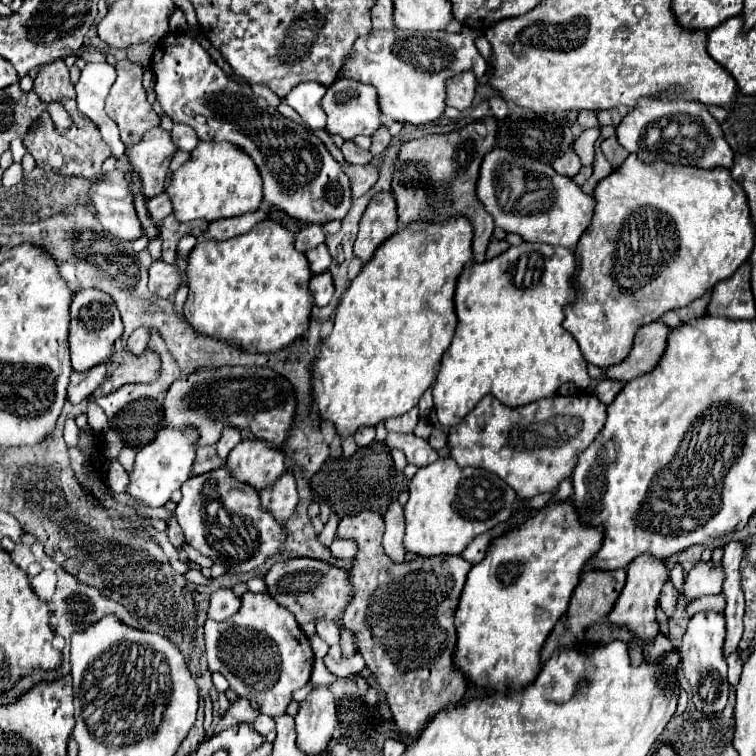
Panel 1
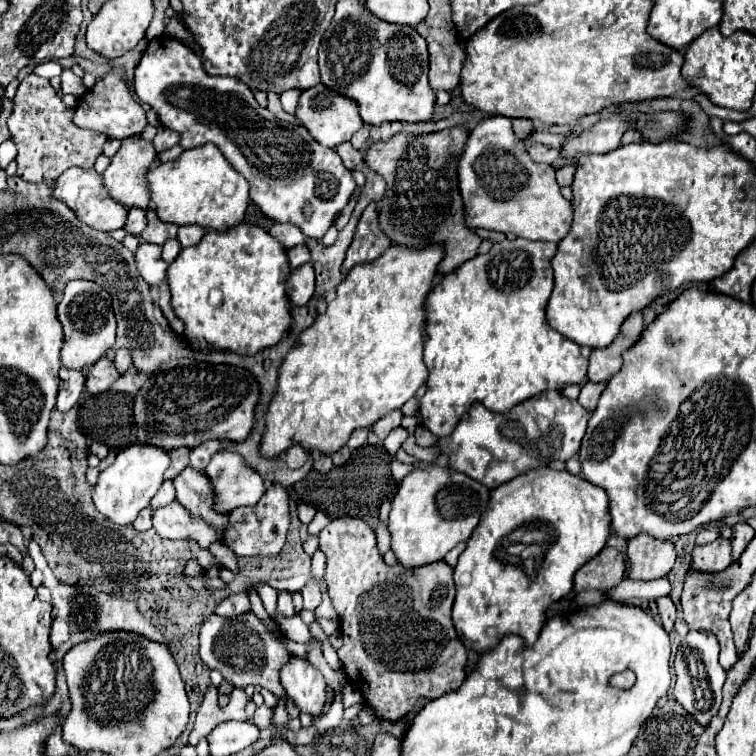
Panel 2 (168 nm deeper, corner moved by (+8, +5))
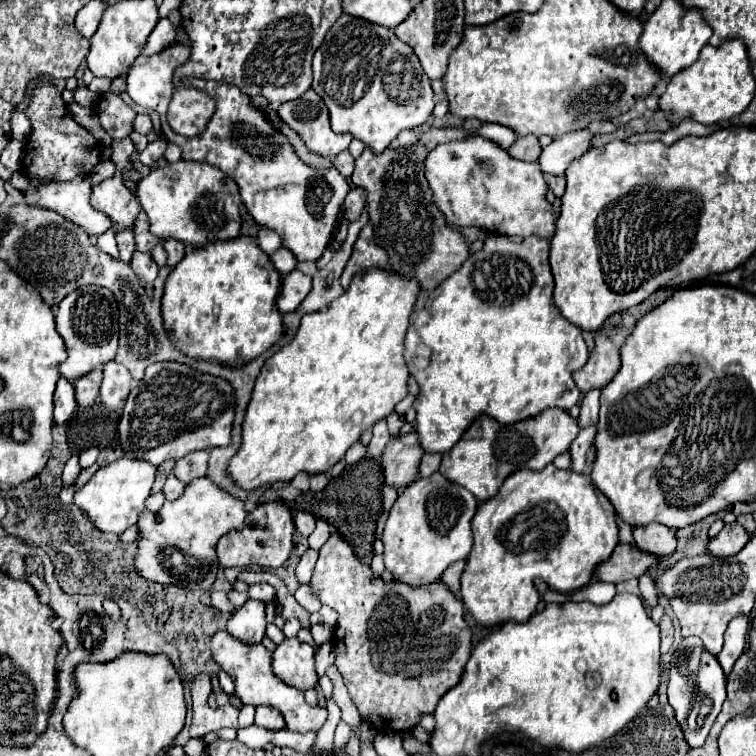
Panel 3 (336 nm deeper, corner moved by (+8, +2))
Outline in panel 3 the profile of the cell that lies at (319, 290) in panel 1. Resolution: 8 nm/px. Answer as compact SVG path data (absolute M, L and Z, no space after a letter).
M294 269L292 273L282 277L282 287L276 297L276 305L280 313L292 313L304 301L304 297L310 293L312 287L312 277L304 275L300 269Z

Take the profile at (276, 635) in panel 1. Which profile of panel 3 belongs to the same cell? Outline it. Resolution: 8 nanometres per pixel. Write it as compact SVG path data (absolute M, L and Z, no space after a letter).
M218 631L212 637L212 655L214 655L214 661L232 677L232 681L236 685L236 695L242 699L242 703L248 703L254 707L270 705L270 707L280 709L280 713L286 719L286 727L296 733L310 733L310 731L316 733L326 723L326 719L328 719L326 707L320 707L320 705L310 707L298 689L284 685L284 681L280 681L272 673L272 667L270 667L272 653L262 643L260 645L242 645L234 637L230 637L228 631Z

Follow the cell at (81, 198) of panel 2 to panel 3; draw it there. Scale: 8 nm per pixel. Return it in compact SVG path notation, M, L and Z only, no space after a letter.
M88 175L66 183L50 181L42 183L36 191L26 191L24 201L34 207L56 211L82 227L88 235L102 235L112 227L112 221L90 205L90 189L92 181Z

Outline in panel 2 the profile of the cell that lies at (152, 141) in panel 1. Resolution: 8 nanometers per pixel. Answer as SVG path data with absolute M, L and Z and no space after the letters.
M124 138L120 150L112 156L112 164L104 172L104 184L110 196L126 208L148 208L148 182L146 174L156 158L154 144L144 140Z

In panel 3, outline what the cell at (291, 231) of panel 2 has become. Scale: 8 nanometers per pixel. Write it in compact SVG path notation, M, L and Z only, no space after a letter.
M260 229L260 231L258 231L258 243L260 243L260 249L262 249L264 253L268 253L268 255L282 247L280 237L278 237L276 233L272 233L270 229Z

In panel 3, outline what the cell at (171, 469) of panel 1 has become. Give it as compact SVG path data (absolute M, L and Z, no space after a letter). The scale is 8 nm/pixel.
M116 459L114 463L100 467L92 479L74 495L74 505L78 505L86 517L92 521L92 525L102 533L124 533L130 525L136 523L138 515L144 511L144 501L150 495L150 489L154 485L156 467L148 461L136 461L136 459Z

